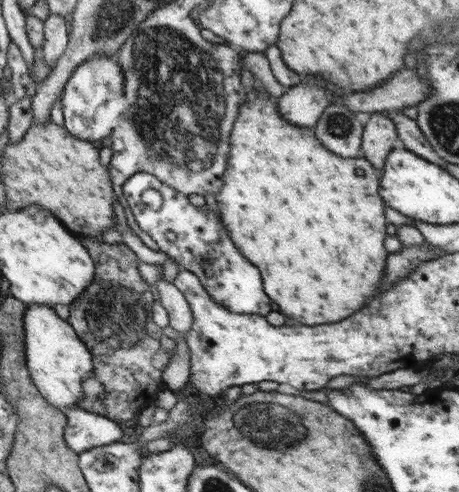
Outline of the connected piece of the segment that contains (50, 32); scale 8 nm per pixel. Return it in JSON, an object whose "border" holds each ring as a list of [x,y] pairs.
{"border":[[[50,13],[45,20],[46,39],[40,52],[44,59],[44,64],[52,71],[56,66],[56,61],[66,50],[69,41],[69,22],[63,16]]]}

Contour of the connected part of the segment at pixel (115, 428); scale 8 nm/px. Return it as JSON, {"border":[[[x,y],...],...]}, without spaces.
{"border":[[[80,406],[64,408],[68,424],[65,432],[67,445],[82,454],[90,448],[120,443],[124,432],[118,422],[87,412]]]}

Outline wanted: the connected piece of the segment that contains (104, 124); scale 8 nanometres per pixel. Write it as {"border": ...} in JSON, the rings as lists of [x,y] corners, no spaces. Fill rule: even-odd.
{"border":[[[96,53],[80,64],[70,77],[59,102],[63,110],[63,126],[73,137],[95,141],[115,133],[118,106],[124,98],[124,74],[118,63],[116,56]]]}

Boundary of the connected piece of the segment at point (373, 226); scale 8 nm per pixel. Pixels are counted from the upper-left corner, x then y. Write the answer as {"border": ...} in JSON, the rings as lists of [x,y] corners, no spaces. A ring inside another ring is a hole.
{"border":[[[255,85],[253,97],[244,103],[238,111],[230,133],[230,152],[228,152],[228,166],[224,172],[224,188],[220,187],[215,196],[218,208],[220,209],[221,219],[227,225],[231,233],[232,240],[240,244],[240,252],[264,272],[264,292],[272,296],[272,300],[280,306],[280,312],[286,314],[288,318],[294,318],[306,326],[316,326],[316,324],[330,324],[338,322],[342,318],[348,318],[356,310],[362,308],[362,300],[372,298],[374,294],[380,294],[378,284],[384,274],[384,262],[386,262],[386,250],[384,250],[384,238],[386,238],[386,225],[388,222],[385,217],[386,204],[379,193],[379,178],[374,173],[374,166],[371,162],[358,156],[353,159],[345,159],[333,152],[330,152],[317,139],[314,128],[301,127],[290,124],[281,114],[277,104],[270,100],[271,94],[261,85]]]}

